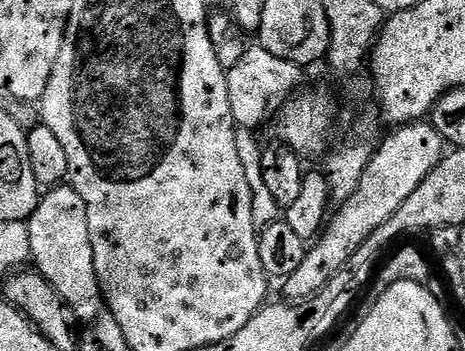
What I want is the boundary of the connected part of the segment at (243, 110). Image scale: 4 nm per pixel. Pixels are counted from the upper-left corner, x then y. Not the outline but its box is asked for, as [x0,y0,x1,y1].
[226,44,301,130]

